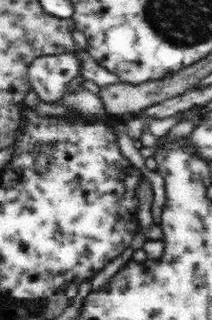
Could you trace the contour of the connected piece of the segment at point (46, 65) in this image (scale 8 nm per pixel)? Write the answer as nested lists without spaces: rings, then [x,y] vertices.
[[[74,52],[38,57],[28,67],[32,89],[42,102],[54,103],[74,77],[82,75],[82,58]]]

